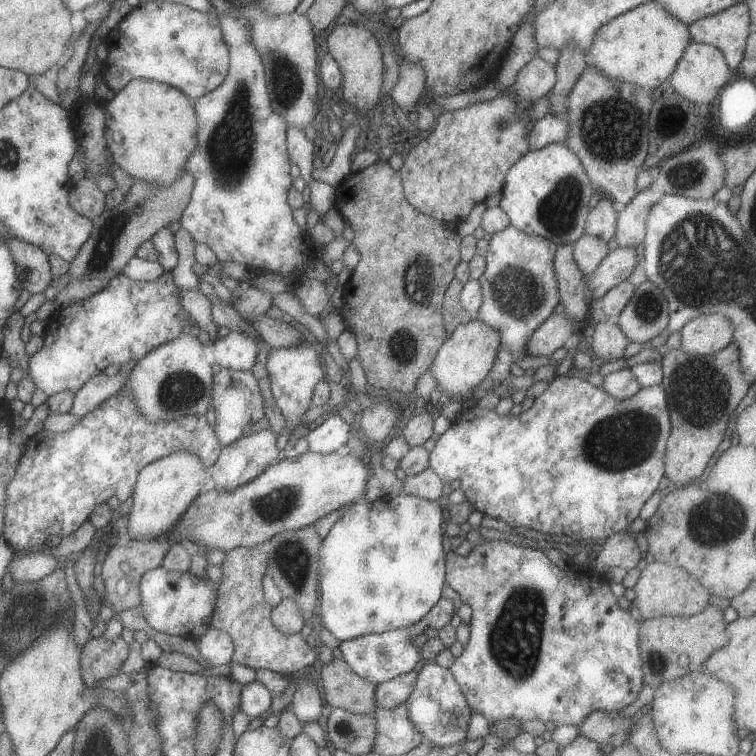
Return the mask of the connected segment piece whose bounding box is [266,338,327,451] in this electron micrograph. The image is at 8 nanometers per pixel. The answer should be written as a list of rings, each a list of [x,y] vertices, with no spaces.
[[[313,338],[308,339],[298,347],[283,347],[270,350],[268,356],[268,377],[272,386],[272,395],[274,395],[275,408],[282,412],[286,420],[287,433],[277,436],[277,448],[282,451],[288,447],[289,432],[294,430],[299,424],[299,418],[309,409],[311,399],[318,382],[325,380],[327,374],[324,366],[321,366],[320,360],[315,352],[313,344],[316,343]]]

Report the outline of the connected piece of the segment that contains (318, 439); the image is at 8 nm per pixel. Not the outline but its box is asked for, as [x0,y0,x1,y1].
[305,414,351,454]

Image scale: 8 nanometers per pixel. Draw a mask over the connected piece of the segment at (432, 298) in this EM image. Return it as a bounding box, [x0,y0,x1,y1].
[335,159,462,395]

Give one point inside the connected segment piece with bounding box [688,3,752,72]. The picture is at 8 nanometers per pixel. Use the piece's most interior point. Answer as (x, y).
(727, 31)

